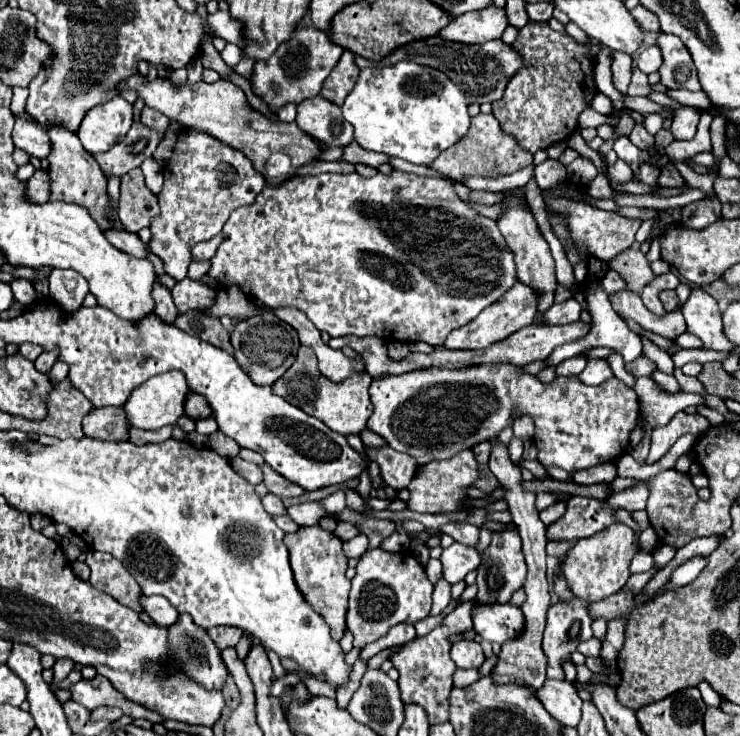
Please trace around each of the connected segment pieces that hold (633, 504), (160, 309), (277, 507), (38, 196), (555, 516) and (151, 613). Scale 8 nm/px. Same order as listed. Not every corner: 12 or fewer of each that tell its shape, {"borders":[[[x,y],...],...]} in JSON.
{"borders":[[[648,481],[608,497],[612,509],[646,509]],[[158,279],[152,297],[156,315],[162,321],[174,323],[178,309],[170,289]],[[272,493],[262,497],[262,505],[270,515],[284,515],[286,507]],[[38,169],[28,179],[28,199],[50,199],[48,171]],[[558,502],[539,512],[548,526],[562,517],[566,502]],[[140,595],[156,625],[172,625],[178,611],[160,595]]]}

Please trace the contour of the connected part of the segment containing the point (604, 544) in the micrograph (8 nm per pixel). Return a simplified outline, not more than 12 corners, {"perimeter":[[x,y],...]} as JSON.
{"perimeter":[[624,523],[580,539],[562,571],[592,605],[624,587],[638,549]]}

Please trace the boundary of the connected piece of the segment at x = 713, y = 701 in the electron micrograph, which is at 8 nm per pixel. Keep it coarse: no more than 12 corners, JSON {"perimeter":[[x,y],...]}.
{"perimeter":[[698,685],[706,705],[720,707],[722,697],[708,685]]}

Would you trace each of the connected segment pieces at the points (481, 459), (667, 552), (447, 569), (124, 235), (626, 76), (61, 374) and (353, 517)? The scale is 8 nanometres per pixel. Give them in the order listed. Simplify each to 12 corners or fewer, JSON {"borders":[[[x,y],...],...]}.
{"borders":[[[492,443],[476,445],[472,451],[480,467],[488,465]],[[658,545],[654,549],[654,569],[666,567],[676,549]],[[452,543],[442,551],[444,579],[462,581],[480,565],[468,545]],[[108,229],[116,249],[146,257],[146,245],[136,233]],[[612,55],[614,87],[626,93],[632,77],[632,57]],[[57,361],[48,376],[60,382],[68,376],[67,363]],[[346,507],[340,521],[356,525],[369,549],[396,531],[394,521],[372,519]]]}

